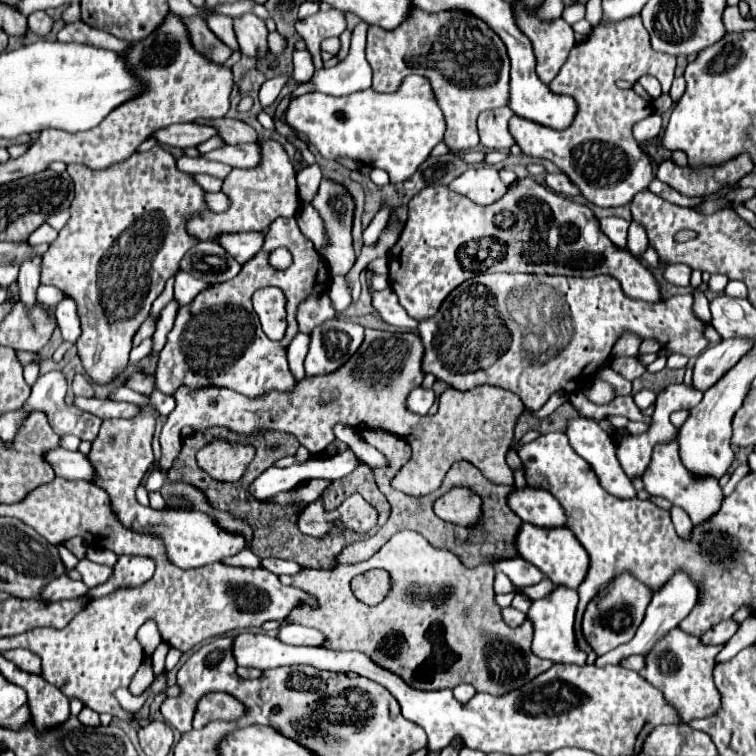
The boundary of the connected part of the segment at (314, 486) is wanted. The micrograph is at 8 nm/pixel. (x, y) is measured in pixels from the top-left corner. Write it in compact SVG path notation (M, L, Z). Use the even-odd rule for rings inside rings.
M311 479L309 483L305 483L301 489L297 487L297 489L293 489L291 493L289 493L289 497L293 499L293 501L305 501L305 503L311 503L311 501L315 501L327 487L331 485L331 481L327 481L327 479Z

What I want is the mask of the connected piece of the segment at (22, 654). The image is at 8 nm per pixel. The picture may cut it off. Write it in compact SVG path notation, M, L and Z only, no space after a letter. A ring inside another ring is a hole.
M11 649L11 651L5 651L3 657L13 661L19 669L23 669L27 673L41 673L41 659L35 653L31 653L31 651Z

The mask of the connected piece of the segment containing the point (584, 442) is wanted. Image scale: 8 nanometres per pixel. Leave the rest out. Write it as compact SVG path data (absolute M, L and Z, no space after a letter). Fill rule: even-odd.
M573 419L567 427L567 437L571 447L591 463L599 481L615 497L635 497L631 479L623 471L617 459L617 447L613 439L595 423L587 419Z

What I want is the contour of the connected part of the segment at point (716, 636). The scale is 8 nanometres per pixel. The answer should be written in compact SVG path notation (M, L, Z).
M733 619L721 621L721 623L717 623L715 627L711 627L709 631L705 631L705 633L701 635L701 641L707 643L707 645L725 645L725 643L733 637L733 633L737 631L737 627L739 627L739 625L737 625Z

